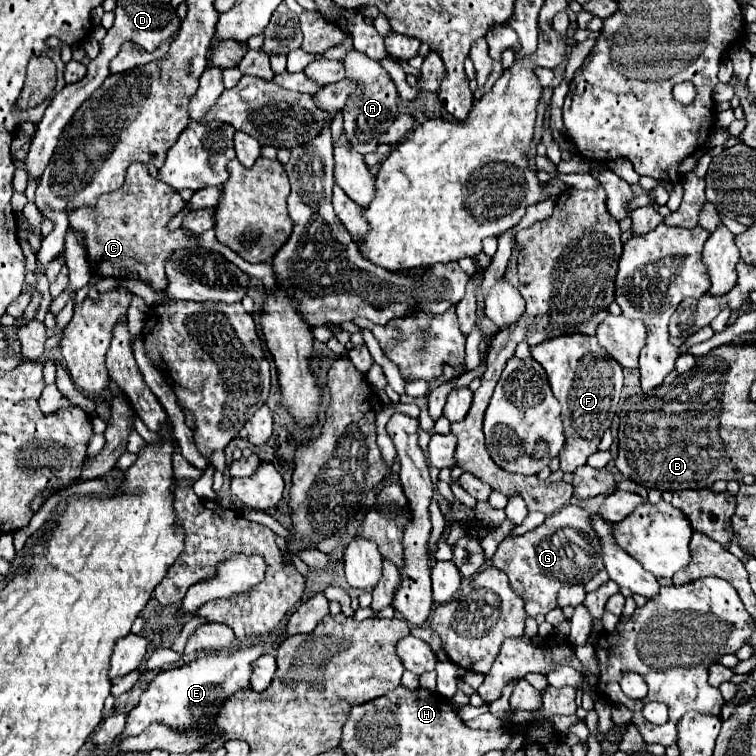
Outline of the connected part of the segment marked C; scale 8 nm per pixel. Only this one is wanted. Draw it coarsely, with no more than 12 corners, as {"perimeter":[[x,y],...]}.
{"perimeter":[[131,163],[125,183],[69,223],[99,277],[165,291],[171,251],[197,235],[169,221],[173,187]]}

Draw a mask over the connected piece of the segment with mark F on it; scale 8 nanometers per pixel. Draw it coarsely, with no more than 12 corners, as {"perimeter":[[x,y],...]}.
{"perimeter":[[595,337],[531,347],[561,403],[561,469],[599,449],[623,367]]}

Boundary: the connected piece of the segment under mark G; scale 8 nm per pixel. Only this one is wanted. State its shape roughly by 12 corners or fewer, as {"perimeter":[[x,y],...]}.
{"perimeter":[[567,505],[505,537],[493,565],[529,617],[603,569],[591,513]]}

